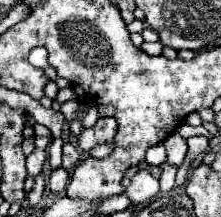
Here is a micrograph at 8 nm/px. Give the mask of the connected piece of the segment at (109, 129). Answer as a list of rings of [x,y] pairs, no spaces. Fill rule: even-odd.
[[[98,118],[94,128],[84,128],[84,132],[78,136],[78,146],[82,150],[90,150],[96,144],[112,142],[116,136],[116,120],[114,118]]]

